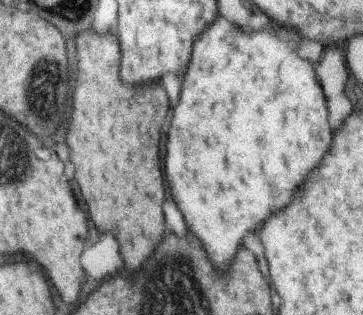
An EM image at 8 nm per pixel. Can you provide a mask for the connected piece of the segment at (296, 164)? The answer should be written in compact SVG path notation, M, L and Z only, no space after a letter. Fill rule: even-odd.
M222 18L218 20L218 24L214 24L214 28L210 28L210 32L206 32L206 36L202 36L202 44L198 44L198 52L194 52L194 68L190 68L190 76L186 76L186 84L182 84L180 102L174 108L170 140L166 144L166 176L170 176L170 192L174 196L174 202L178 204L182 214L186 214L184 220L188 230L200 240L204 252L208 254L208 260L216 270L220 270L220 273L229 268L228 264L234 260L240 244L248 234L262 226L272 212L284 210L292 202L296 190L306 182L308 174L322 164L322 158L330 150L330 144L333 144L332 130L328 126L328 112L322 91L322 87L316 82L312 64L296 54L294 42L280 38L278 34L268 32L244 34L236 30L226 18Z

